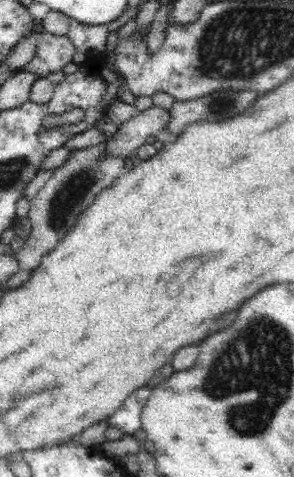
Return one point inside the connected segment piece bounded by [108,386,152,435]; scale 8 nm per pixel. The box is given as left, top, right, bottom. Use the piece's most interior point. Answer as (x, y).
(128, 417)

